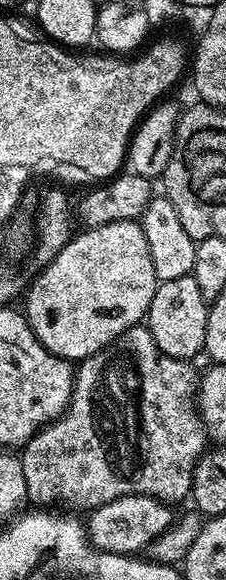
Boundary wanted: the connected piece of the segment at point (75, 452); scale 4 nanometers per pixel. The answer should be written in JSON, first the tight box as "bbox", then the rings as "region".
{"bbox":[21,325,207,510],"region":[[[135,325],[129,329],[124,335],[121,335],[110,344],[107,348],[103,348],[97,354],[78,361],[75,368],[75,389],[71,395],[71,404],[63,415],[58,416],[51,424],[37,433],[37,435],[28,440],[21,449],[21,459],[23,461],[23,469],[25,470],[25,486],[27,487],[27,500],[35,503],[35,506],[51,506],[47,504],[64,504],[67,508],[85,508],[92,510],[99,508],[102,504],[113,502],[114,499],[127,497],[129,495],[141,495],[153,497],[162,503],[174,504],[183,498],[184,500],[191,493],[192,474],[195,469],[196,462],[206,449],[207,436],[198,416],[189,408],[189,396],[194,393],[196,373],[193,374],[193,367],[184,360],[171,359],[164,355],[163,352],[157,350],[156,343],[152,340],[152,334],[144,325]]]}

